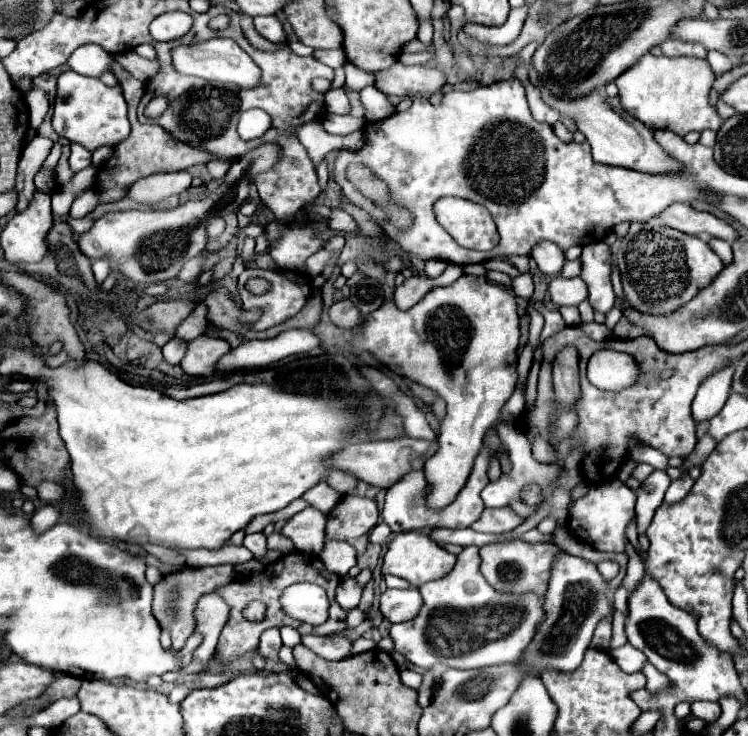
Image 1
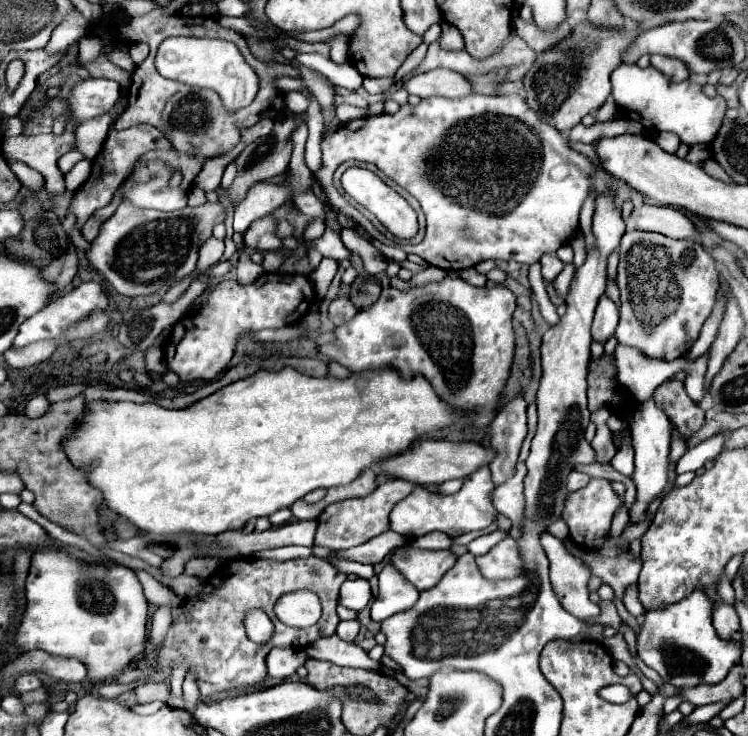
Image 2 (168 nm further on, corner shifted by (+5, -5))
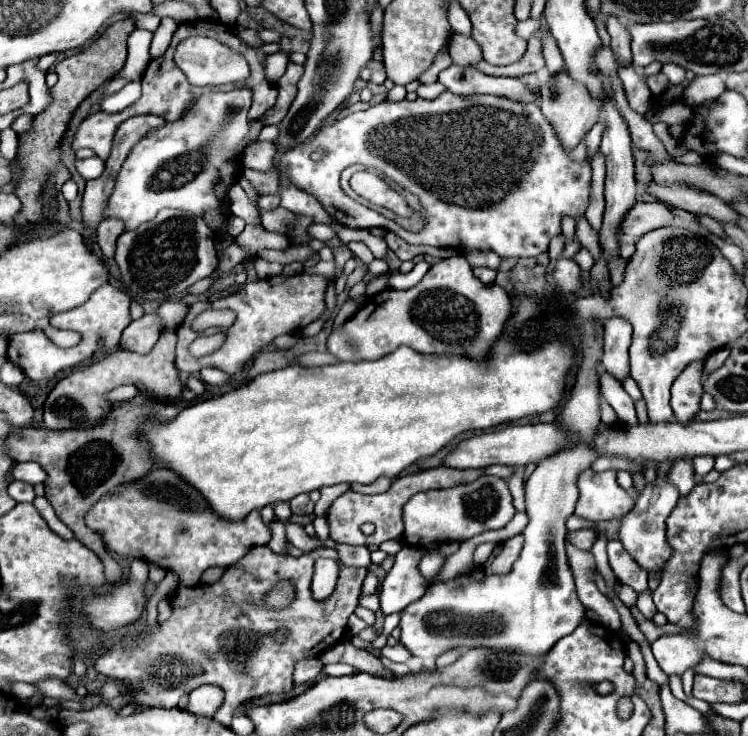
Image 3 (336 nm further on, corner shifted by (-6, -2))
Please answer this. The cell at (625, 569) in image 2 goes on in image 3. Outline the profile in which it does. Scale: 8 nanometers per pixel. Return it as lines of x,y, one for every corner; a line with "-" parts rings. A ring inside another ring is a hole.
646,592
646,594
640,594
638,596
638,602
636,602
636,606
638,606
638,610
648,618
648,620
652,620
652,616
658,612
656,610
656,606
654,606
654,602
652,602
652,596

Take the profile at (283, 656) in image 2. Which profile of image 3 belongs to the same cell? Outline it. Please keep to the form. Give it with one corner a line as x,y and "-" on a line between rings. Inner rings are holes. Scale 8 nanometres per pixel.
308,658
308,660
300,662
300,666
296,666
296,670
294,670
294,682
296,684
312,682
320,672
322,672
322,662
318,658

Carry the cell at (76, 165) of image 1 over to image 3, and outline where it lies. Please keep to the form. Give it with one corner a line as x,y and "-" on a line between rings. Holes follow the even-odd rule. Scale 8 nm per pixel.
92,156
92,158
86,158
86,160
76,160
76,168
86,180
92,180
92,178
98,178
102,174
104,162
98,156

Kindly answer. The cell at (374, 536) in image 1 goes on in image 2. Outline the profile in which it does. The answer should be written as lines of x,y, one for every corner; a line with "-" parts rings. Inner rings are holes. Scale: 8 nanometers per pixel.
385,531
357,547
351,547
351,549
345,549
345,551
331,551
331,549
323,549
323,547
313,547
313,553
317,557
327,557
327,555
339,555
339,557
345,557
345,559
353,559
353,561
359,561
359,563
369,563
369,565
377,565
381,563
391,551
395,551
397,547
403,547
407,543
405,537
397,535
397,533
391,533
391,531

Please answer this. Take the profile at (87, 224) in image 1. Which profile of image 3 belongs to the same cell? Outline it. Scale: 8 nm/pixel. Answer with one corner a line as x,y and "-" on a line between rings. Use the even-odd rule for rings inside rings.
102,220
96,228
98,234
98,246
102,250
104,258
114,258
116,252
116,240
118,236
124,232
122,222
114,222
114,220

